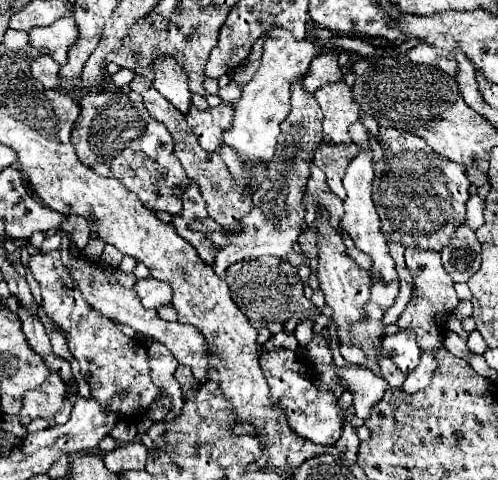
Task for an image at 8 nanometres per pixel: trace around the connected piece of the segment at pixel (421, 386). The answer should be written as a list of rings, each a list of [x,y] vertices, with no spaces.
[[[422,353],[422,359],[420,359],[420,365],[416,367],[414,373],[410,373],[402,385],[402,391],[412,395],[412,393],[418,393],[418,391],[424,391],[428,385],[430,385],[430,379],[432,379],[432,373],[436,369],[436,361],[432,359],[430,353]]]

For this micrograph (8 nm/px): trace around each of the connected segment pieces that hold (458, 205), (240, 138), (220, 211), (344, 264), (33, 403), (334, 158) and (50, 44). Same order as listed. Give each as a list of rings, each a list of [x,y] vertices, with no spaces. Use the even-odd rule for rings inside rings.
[[[380,127],[380,139],[386,141],[384,159],[374,165],[374,203],[380,213],[382,233],[388,241],[400,241],[404,247],[426,247],[442,251],[450,235],[464,223],[468,201],[468,179],[464,167],[436,155],[424,139],[394,127]]]
[[[272,29],[268,41],[264,43],[260,67],[250,83],[242,87],[242,97],[234,105],[232,127],[224,133],[222,141],[232,145],[244,159],[272,161],[276,139],[280,135],[280,123],[290,113],[290,87],[308,71],[308,65],[316,55],[320,55],[320,51],[312,39],[294,39],[288,29]]]
[[[134,73],[134,79],[130,81],[130,89],[140,93],[142,99],[144,99],[144,107],[148,109],[148,113],[152,113],[152,117],[158,121],[158,123],[164,123],[164,127],[168,127],[172,139],[174,139],[174,153],[178,157],[178,161],[182,163],[186,175],[190,179],[194,179],[198,185],[200,185],[200,191],[202,191],[202,197],[206,199],[206,209],[208,209],[208,215],[218,221],[222,227],[226,229],[232,229],[232,231],[238,231],[240,229],[240,217],[246,215],[250,209],[252,209],[252,193],[248,193],[246,187],[238,187],[234,185],[226,165],[222,163],[222,159],[216,155],[216,153],[206,153],[196,135],[192,133],[192,129],[188,127],[186,123],[186,117],[184,113],[176,111],[172,107],[172,103],[168,103],[168,99],[164,99],[154,87],[152,87],[152,81],[150,79],[144,79],[144,75],[140,73]]]
[[[320,215],[320,219],[318,219],[318,235],[320,235],[320,239],[318,239],[318,259],[320,259],[320,263],[318,263],[318,281],[320,281],[320,289],[326,295],[326,305],[332,307],[332,311],[334,311],[332,319],[334,319],[334,325],[338,329],[338,339],[342,343],[346,343],[346,345],[356,345],[356,343],[352,343],[352,327],[354,327],[352,323],[360,323],[360,319],[364,319],[364,303],[368,303],[368,271],[358,267],[348,257],[342,237],[328,223],[328,215]]]
[[[52,373],[46,383],[23,395],[23,406],[20,411],[20,421],[28,425],[36,417],[52,419],[66,401],[66,383],[58,373]]]
[[[320,143],[316,153],[314,153],[314,163],[326,173],[328,185],[332,187],[332,191],[344,199],[344,187],[342,187],[342,177],[346,171],[348,161],[359,153],[360,147],[352,145],[352,143],[340,143],[340,145],[332,145],[332,143]]]
[[[66,15],[48,27],[34,27],[30,31],[30,43],[34,49],[44,51],[46,55],[54,57],[56,63],[64,65],[70,47],[76,45],[78,35],[80,29],[76,27],[76,19],[72,19],[72,15]]]

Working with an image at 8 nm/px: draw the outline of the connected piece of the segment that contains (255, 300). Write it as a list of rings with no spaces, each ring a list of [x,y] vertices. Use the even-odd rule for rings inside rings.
[[[260,257],[242,260],[230,266],[225,278],[234,303],[250,321],[286,321],[286,319],[318,319],[320,309],[304,299],[304,287],[296,269],[286,258]],[[278,264],[278,265],[277,265]],[[312,313],[312,315],[310,315]]]

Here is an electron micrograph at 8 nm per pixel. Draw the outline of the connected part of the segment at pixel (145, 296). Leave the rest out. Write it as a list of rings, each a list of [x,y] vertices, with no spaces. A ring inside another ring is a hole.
[[[152,277],[138,279],[134,289],[138,291],[138,297],[146,309],[160,309],[162,305],[168,305],[172,301],[172,289],[168,283],[156,281]]]

